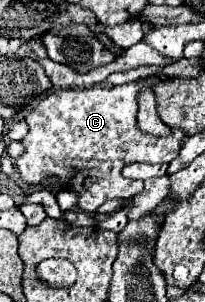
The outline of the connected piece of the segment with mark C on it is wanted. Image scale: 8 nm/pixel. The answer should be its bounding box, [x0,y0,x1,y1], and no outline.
[16,77,184,213]

